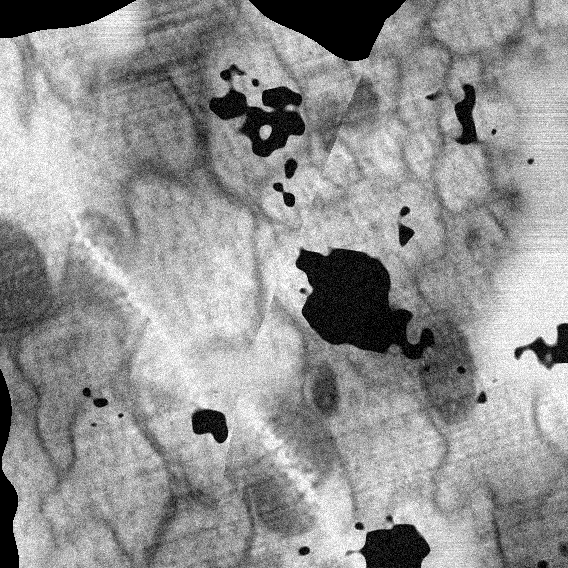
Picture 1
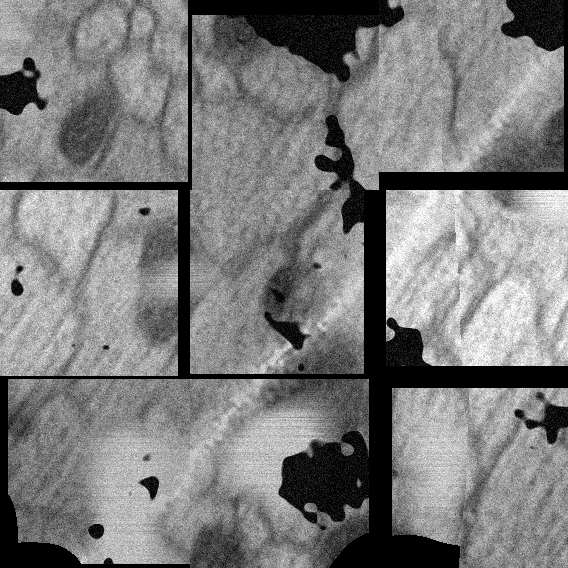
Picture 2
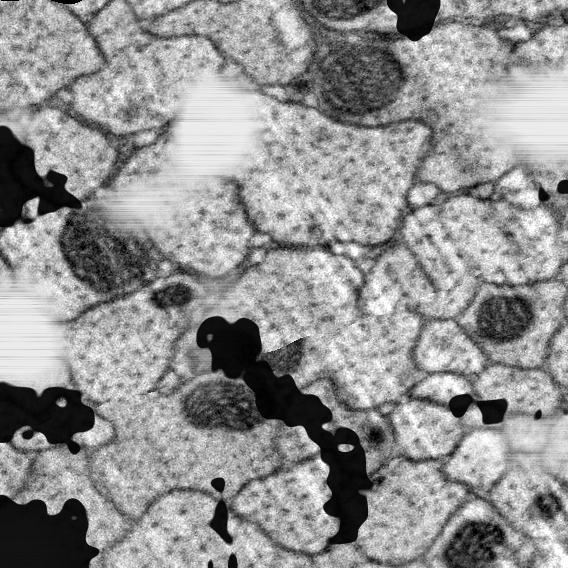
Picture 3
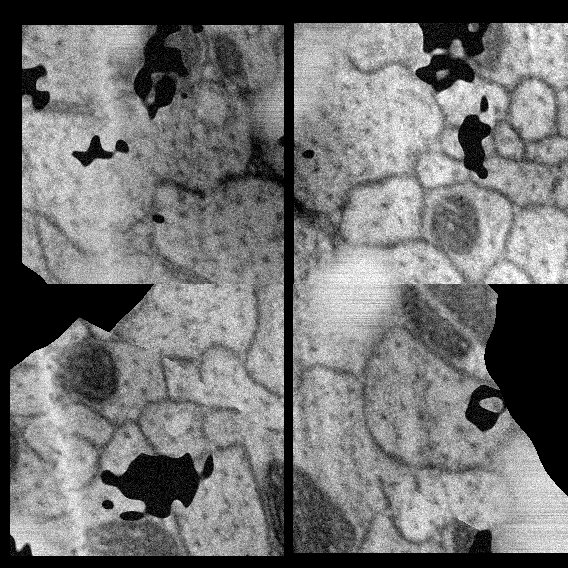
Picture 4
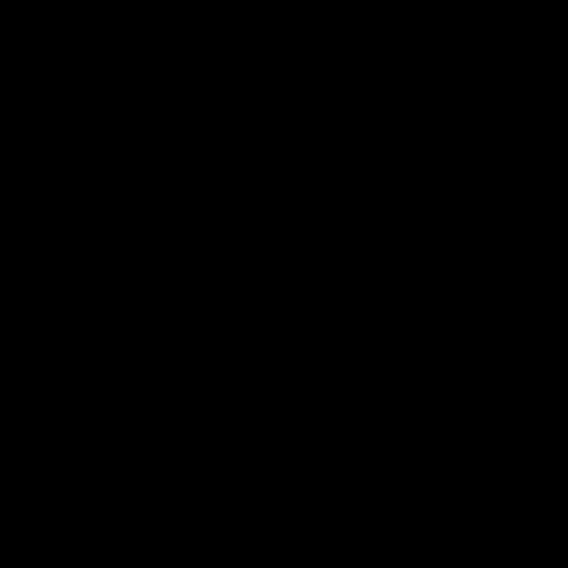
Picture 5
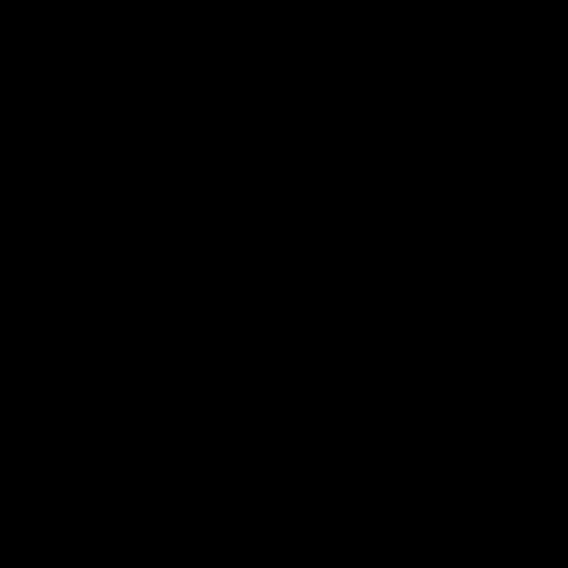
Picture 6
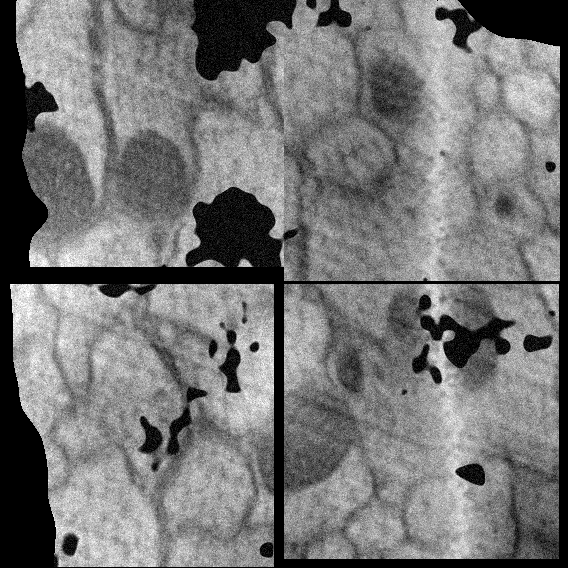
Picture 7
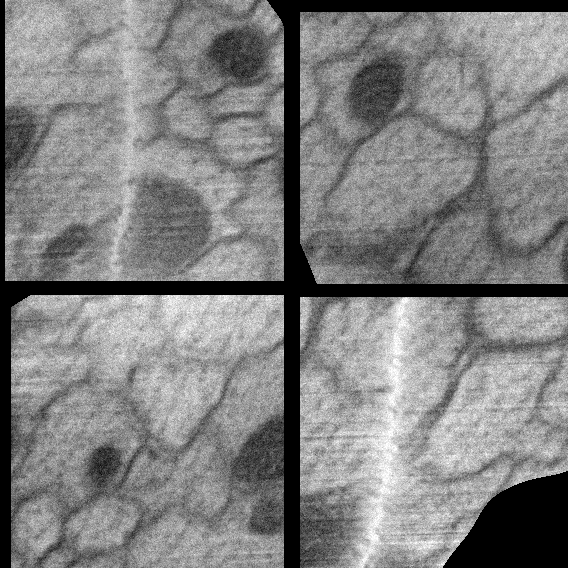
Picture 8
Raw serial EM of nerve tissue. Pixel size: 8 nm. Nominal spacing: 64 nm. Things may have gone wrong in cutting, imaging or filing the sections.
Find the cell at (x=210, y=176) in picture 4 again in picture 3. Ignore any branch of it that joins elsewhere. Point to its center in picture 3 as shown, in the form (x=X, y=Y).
(x=192, y=217)

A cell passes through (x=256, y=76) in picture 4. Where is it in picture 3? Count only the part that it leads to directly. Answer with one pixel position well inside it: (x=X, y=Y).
(x=115, y=352)

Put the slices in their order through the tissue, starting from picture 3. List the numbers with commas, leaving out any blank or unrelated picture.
3, 7, 1, 8, 2, 4

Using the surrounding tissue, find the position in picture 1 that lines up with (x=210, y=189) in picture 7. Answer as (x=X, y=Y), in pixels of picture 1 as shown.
(x=153, y=264)

